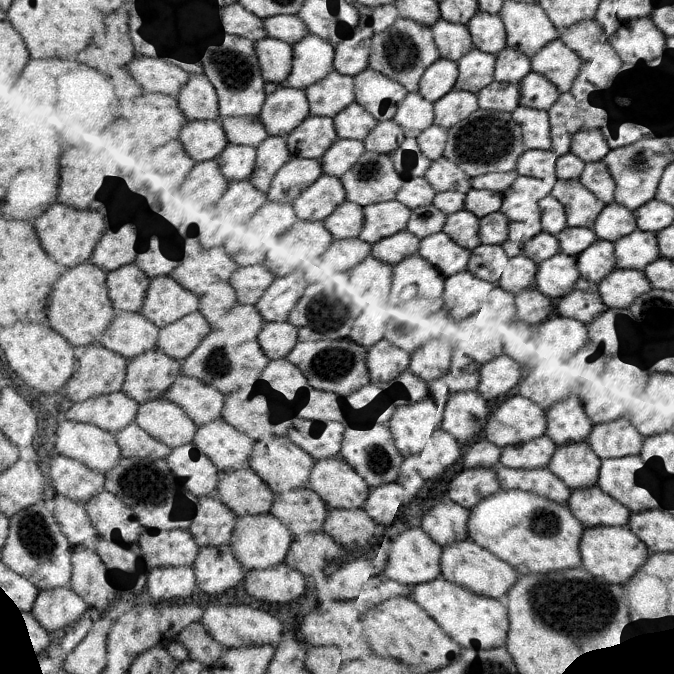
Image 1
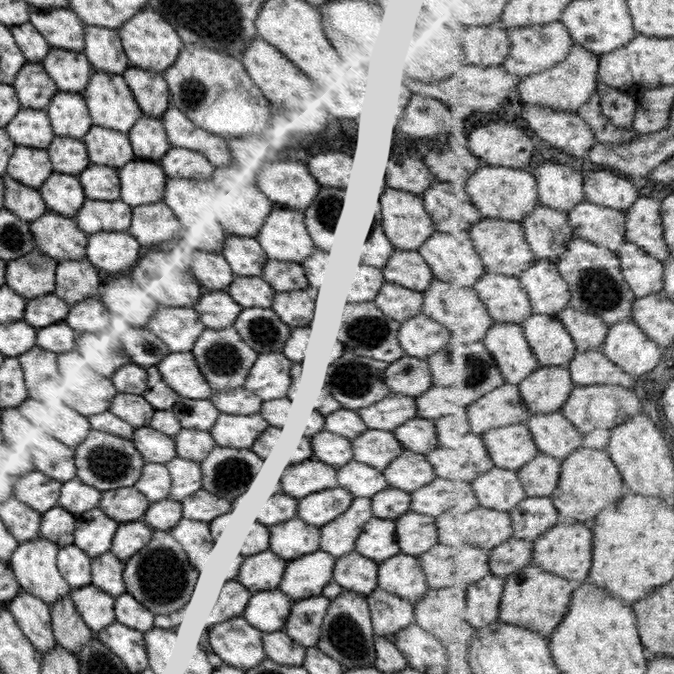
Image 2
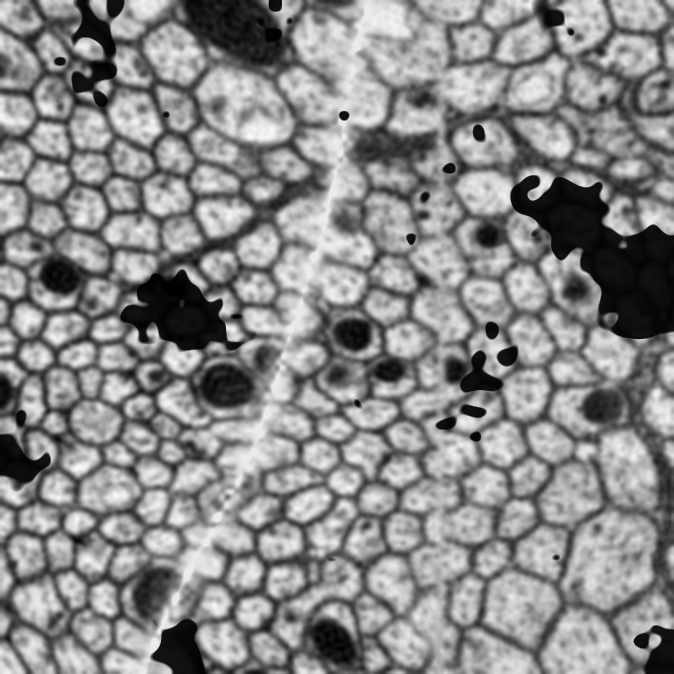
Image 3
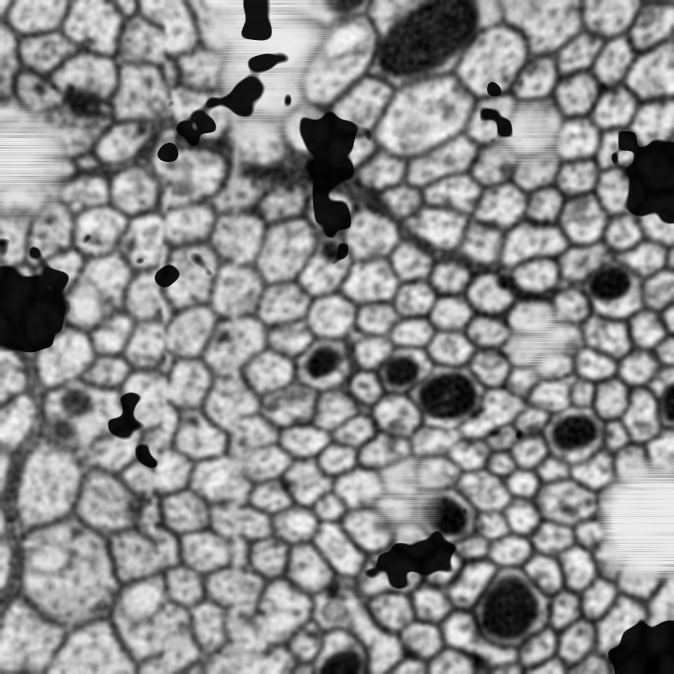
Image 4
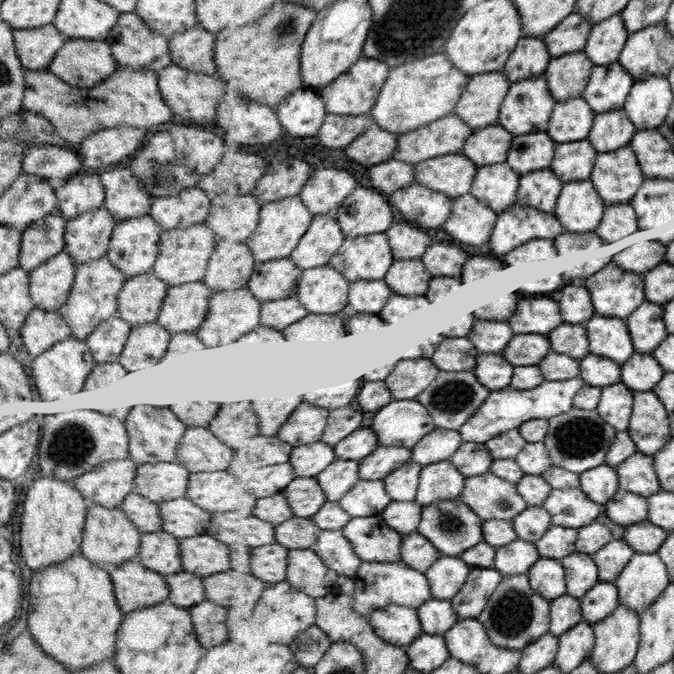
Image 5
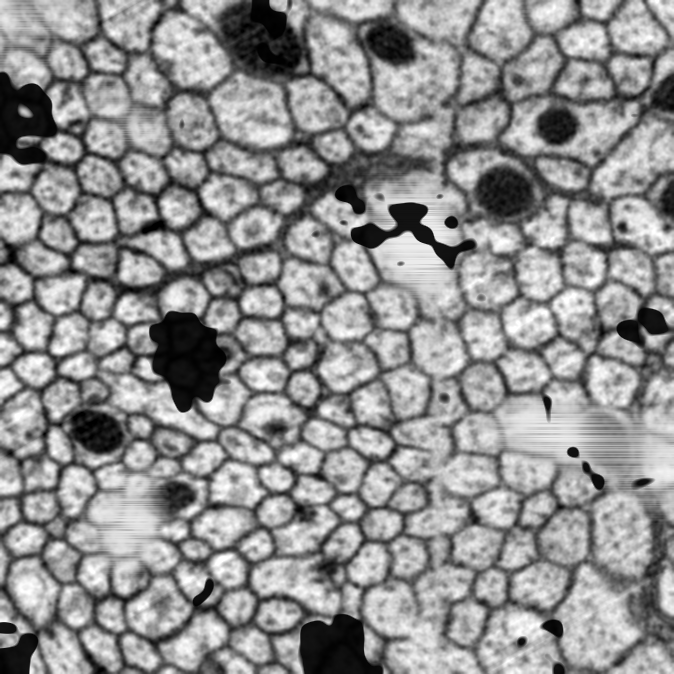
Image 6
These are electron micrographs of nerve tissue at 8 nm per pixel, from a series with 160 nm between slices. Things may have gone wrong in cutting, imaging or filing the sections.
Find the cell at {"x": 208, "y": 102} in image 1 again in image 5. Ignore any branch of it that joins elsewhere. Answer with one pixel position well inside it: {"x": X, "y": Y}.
{"x": 310, "y": 646}

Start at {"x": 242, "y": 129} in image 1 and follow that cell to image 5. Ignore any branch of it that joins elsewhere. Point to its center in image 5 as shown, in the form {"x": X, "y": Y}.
{"x": 384, "y": 662}

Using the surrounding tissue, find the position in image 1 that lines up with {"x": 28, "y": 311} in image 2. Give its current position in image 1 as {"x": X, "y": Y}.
{"x": 608, "y": 246}

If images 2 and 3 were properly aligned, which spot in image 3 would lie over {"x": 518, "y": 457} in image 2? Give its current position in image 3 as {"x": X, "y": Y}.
{"x": 501, "y": 451}

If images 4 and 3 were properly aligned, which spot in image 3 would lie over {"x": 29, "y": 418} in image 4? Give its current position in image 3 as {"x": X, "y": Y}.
{"x": 647, "y": 422}

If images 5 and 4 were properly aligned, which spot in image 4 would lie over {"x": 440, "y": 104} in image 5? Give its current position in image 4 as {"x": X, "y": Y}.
{"x": 444, "y": 130}

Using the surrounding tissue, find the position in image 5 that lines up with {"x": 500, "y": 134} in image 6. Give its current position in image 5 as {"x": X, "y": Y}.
{"x": 169, "y": 118}

